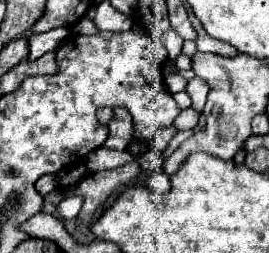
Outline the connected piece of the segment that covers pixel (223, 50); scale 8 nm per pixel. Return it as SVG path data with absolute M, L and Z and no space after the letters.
M193 22L193 28L197 30L197 48L199 52L211 52L211 54L219 54L219 56L235 56L235 48L227 46L225 42L219 42L215 38L211 38L205 30L201 22Z

